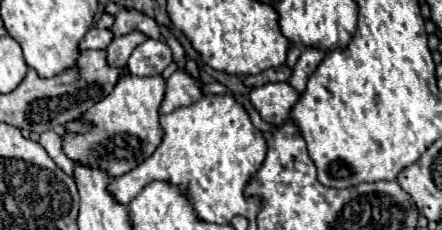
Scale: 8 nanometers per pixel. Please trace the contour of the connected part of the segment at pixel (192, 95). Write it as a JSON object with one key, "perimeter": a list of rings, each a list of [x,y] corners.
{"perimeter":[[[174,71],[170,79],[166,81],[166,93],[160,103],[158,113],[166,115],[172,113],[172,109],[192,105],[192,101],[198,101],[202,97],[200,81],[184,71]]]}

